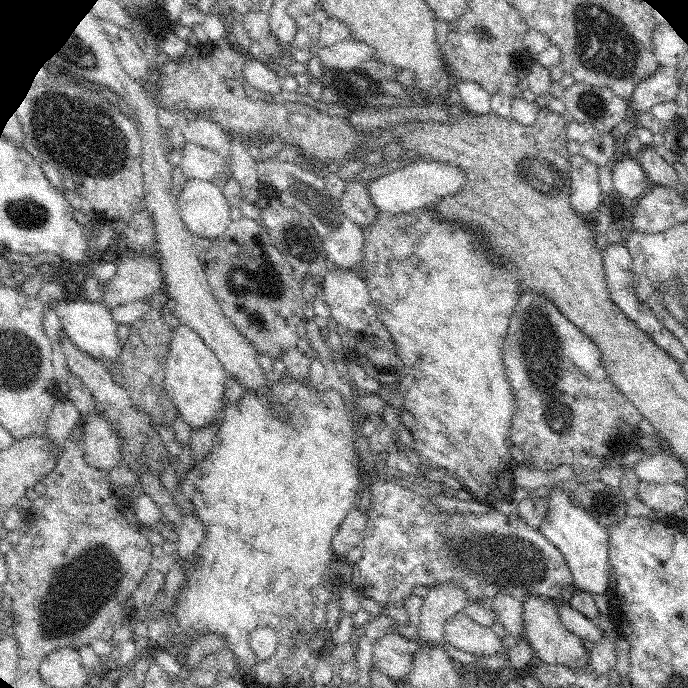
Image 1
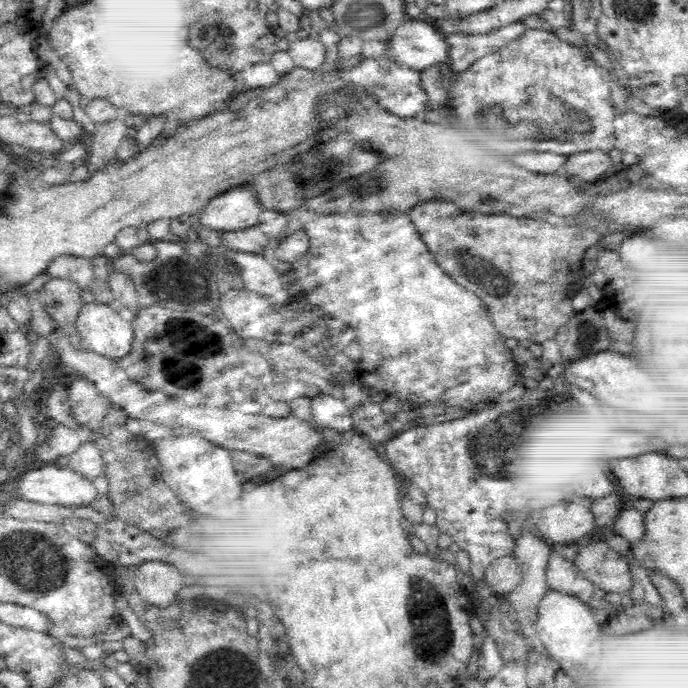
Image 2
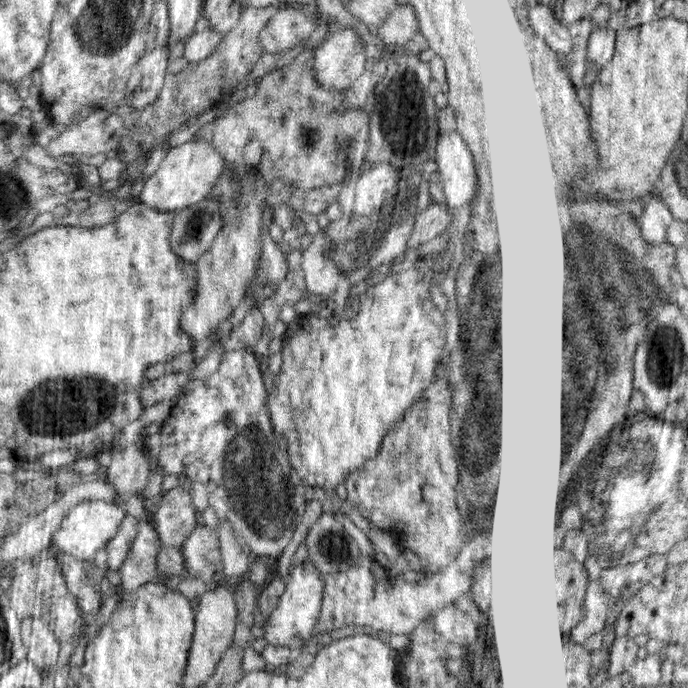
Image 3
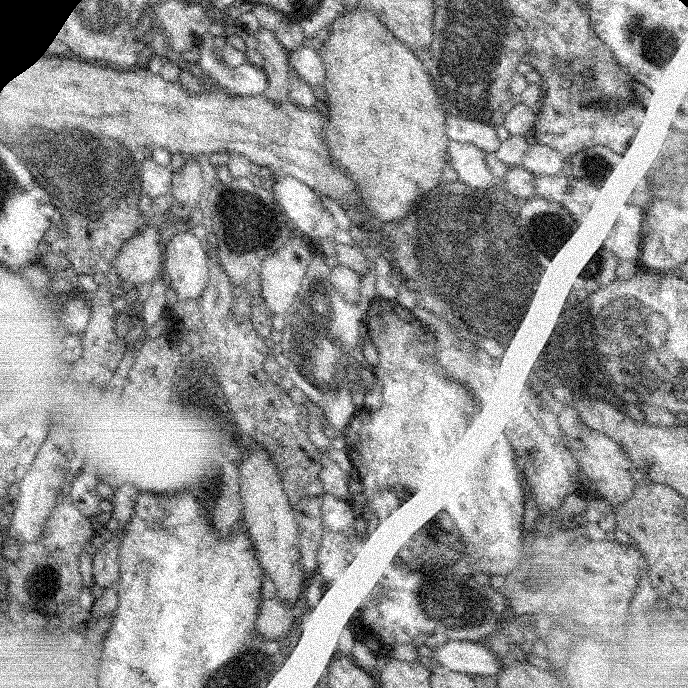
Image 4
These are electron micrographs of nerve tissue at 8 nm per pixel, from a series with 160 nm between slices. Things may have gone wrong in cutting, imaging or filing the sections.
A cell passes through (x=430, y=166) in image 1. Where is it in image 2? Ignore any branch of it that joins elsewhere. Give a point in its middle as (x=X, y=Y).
(x=238, y=209)

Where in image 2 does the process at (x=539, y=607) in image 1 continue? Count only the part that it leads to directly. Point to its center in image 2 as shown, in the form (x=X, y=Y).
(x=657, y=477)

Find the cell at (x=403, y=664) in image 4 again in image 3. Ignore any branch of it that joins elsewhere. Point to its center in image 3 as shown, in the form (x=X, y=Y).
(x=174, y=519)

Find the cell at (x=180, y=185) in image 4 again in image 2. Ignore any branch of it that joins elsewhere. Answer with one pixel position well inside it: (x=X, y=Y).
(x=79, y=272)

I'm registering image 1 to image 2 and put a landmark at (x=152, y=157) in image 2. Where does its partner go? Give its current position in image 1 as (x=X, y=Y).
(x=340, y=110)

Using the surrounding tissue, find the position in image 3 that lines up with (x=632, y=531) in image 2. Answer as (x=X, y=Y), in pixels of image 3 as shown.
(x=173, y=594)

